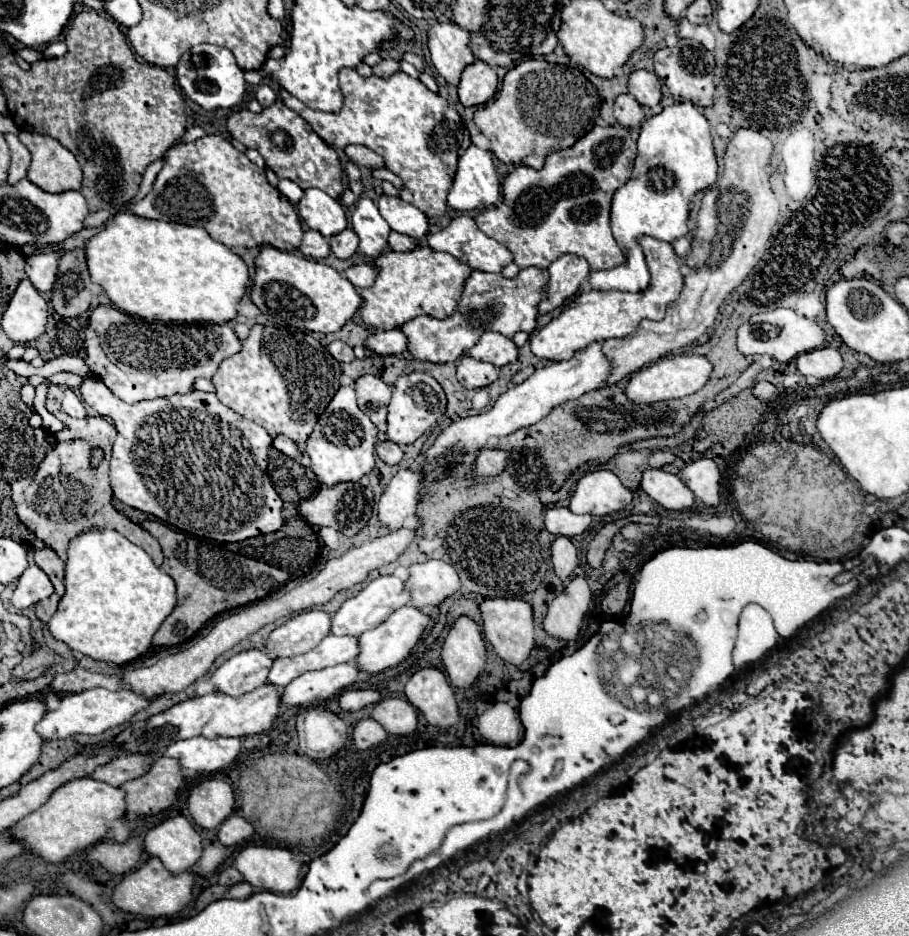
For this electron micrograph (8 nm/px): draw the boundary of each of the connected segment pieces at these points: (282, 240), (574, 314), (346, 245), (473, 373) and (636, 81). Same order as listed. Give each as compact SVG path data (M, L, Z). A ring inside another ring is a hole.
M206 135L202 139L190 143L176 143L174 147L170 147L152 191L142 201L134 203L128 211L148 219L204 227L214 241L224 243L226 247L272 245L280 251L296 251L304 235L300 217L292 203L282 203L282 199L278 199L278 191L266 181L264 171L220 135Z
M654 237L640 239L642 251L646 255L646 263L650 269L650 287L640 293L622 293L622 291L582 291L562 313L558 319L550 321L546 327L536 331L530 337L530 349L538 359L550 361L566 361L572 359L578 351L586 349L590 343L606 341L612 337L626 337L638 329L642 319L660 321L668 303L674 303L682 291L682 273L678 265L678 257L670 243L658 241Z
M346 227L342 233L334 235L328 239L332 255L336 255L338 259L350 259L354 255L354 251L358 249L358 235L352 231L352 227Z
M464 355L458 361L458 381L466 389L478 389L478 387L488 387L498 379L498 369L492 363L476 361L468 355Z
M638 69L628 79L628 93L646 107L656 107L660 103L660 81L652 71Z

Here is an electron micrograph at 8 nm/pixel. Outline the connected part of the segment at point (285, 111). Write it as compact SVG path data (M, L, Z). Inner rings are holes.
M280 99L264 109L262 113L252 113L248 109L236 111L228 119L228 131L234 139L244 143L250 149L256 149L266 165L280 177L280 179L292 179L302 189L318 187L330 197L338 199L344 191L342 185L342 165L338 153L320 139L312 127L294 111L290 111Z

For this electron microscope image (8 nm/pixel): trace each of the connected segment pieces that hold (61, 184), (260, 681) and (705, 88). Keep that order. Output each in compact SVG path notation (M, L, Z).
M20 131L18 137L32 153L32 165L28 169L28 179L32 183L38 183L44 191L54 193L80 189L82 169L64 145L52 137L30 131Z
M260 649L242 651L230 657L226 663L222 663L210 677L210 683L220 695L240 697L264 685L270 667L272 659L266 659L266 655L262 655Z
M680 39L676 47L656 51L654 71L674 97L692 101L696 107L710 107L714 103L714 55L702 43L694 39Z

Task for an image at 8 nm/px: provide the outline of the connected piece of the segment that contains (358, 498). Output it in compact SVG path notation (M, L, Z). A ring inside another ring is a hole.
M338 483L332 487L322 485L316 495L304 499L298 505L298 511L310 525L318 525L318 527L328 525L348 537L354 537L366 525L372 513L372 491L368 487L362 487L360 483Z

